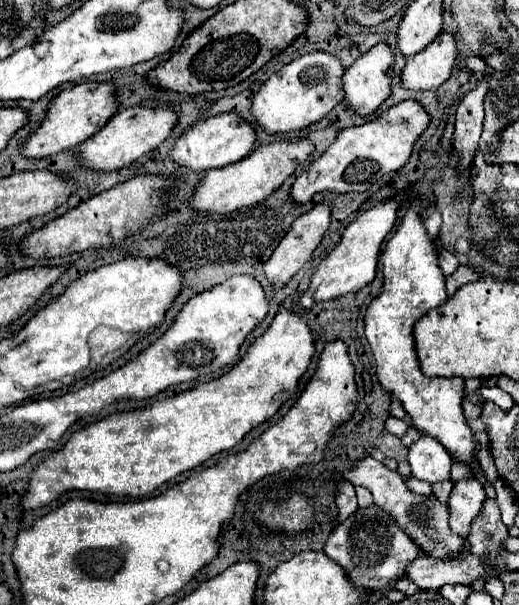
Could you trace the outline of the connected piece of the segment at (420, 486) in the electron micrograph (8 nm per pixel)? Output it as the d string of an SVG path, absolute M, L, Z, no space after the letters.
M409 475L409 477L405 479L405 485L407 485L413 493L419 493L419 495L431 495L431 485L429 485L427 481L421 481L421 479L413 477L413 475Z

